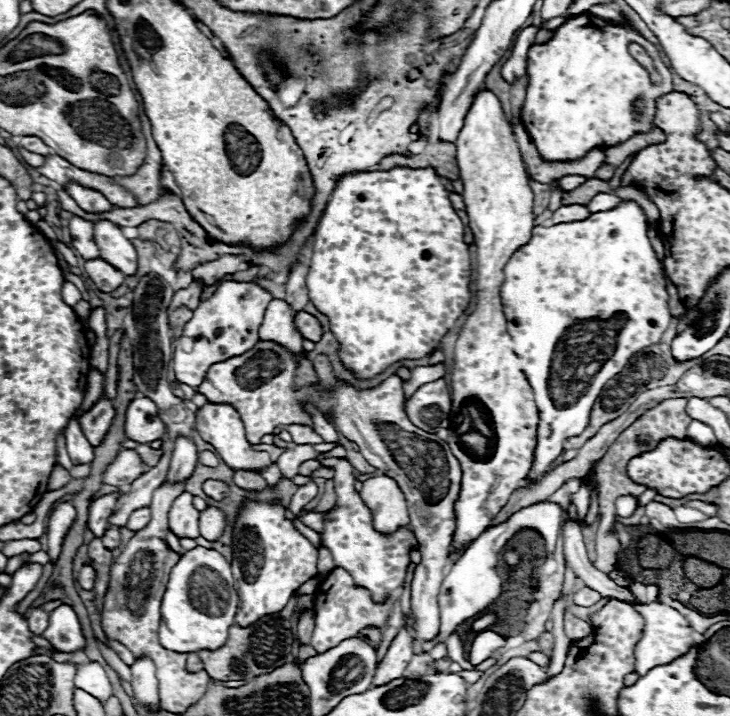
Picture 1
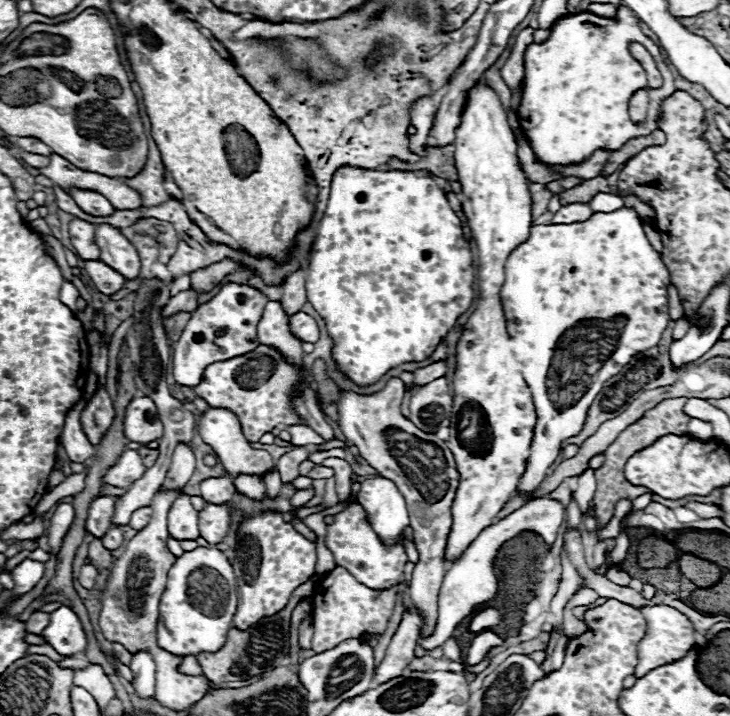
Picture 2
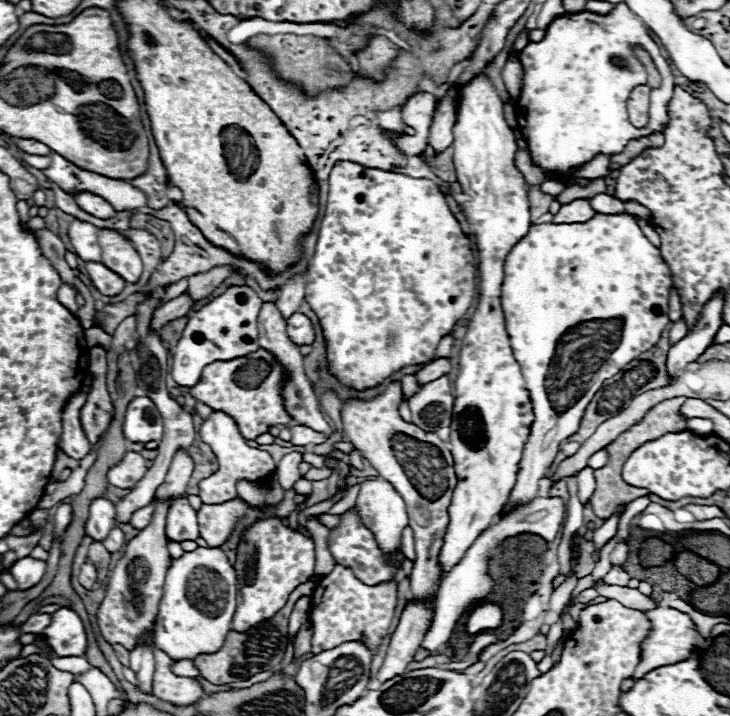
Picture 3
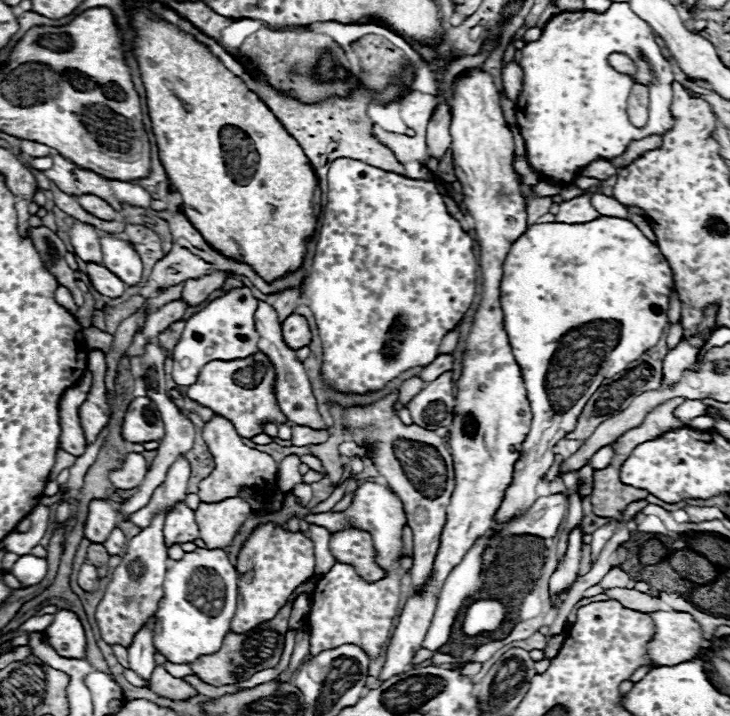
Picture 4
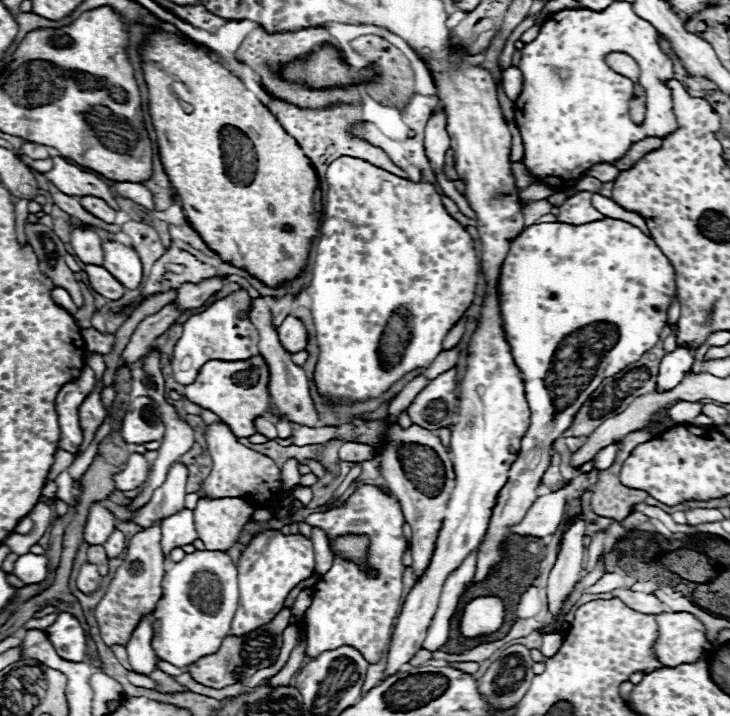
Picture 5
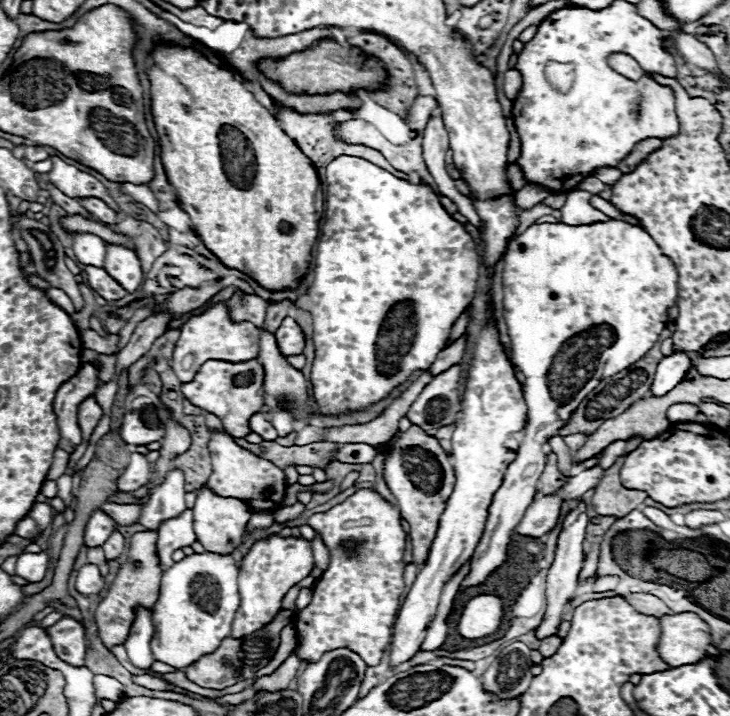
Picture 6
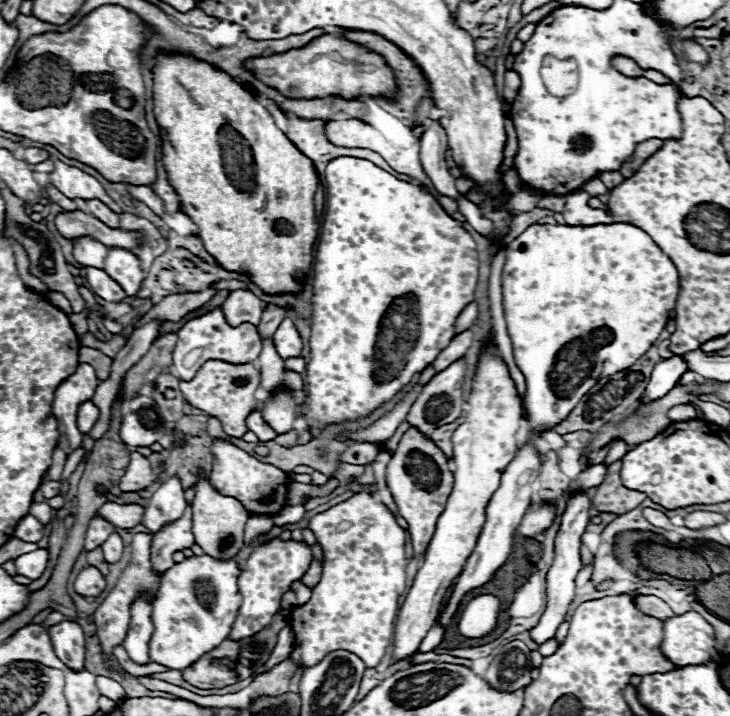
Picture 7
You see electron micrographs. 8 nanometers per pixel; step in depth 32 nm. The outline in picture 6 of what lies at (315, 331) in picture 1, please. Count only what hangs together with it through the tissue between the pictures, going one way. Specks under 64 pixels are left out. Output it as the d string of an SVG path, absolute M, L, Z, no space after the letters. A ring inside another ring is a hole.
M284 318L280 328L276 330L276 344L282 352L282 356L296 356L304 350L304 336L300 326L292 318Z

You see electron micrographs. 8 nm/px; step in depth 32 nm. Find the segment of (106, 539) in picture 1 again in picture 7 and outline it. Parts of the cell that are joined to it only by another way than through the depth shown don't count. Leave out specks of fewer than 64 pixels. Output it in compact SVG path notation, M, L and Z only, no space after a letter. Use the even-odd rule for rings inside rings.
M112 534L112 536L102 544L104 560L106 560L108 564L116 564L116 562L120 560L120 556L122 556L122 548L124 548L122 538L120 538L118 534Z

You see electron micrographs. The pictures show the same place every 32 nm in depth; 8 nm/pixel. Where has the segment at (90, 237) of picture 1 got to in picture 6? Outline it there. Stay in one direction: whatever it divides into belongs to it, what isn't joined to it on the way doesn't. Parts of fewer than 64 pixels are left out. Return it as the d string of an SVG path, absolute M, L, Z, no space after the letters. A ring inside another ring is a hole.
M74 246L74 256L80 264L94 264L98 268L104 266L106 246Z

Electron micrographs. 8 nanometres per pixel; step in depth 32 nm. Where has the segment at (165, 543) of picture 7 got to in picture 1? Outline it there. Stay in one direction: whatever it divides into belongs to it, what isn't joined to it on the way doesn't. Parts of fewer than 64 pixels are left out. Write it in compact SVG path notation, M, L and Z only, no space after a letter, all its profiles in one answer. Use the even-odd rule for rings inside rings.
M182 492L170 512L168 512L168 526L178 538L198 538L198 510L192 506L192 494Z

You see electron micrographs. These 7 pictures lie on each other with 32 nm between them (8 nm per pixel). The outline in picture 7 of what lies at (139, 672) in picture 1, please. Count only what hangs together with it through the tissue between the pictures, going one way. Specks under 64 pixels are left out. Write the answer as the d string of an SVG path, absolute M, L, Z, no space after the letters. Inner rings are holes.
M140 596L130 604L130 628L128 628L126 640L122 644L128 652L128 656L136 664L150 662L148 660L148 642L150 642L152 632L154 632L152 602L148 602L146 596Z

